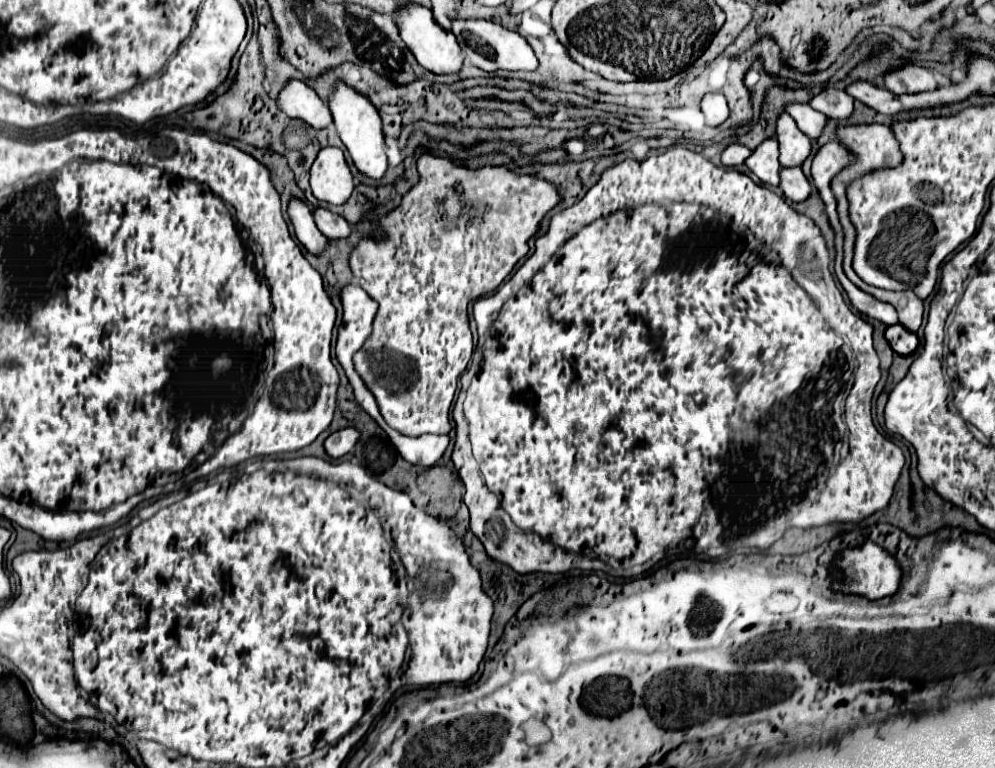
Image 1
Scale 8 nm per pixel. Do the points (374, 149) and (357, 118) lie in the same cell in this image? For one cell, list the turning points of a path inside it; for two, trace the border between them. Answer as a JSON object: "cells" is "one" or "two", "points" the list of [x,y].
{"cells":"one","points":[[363,133]]}

